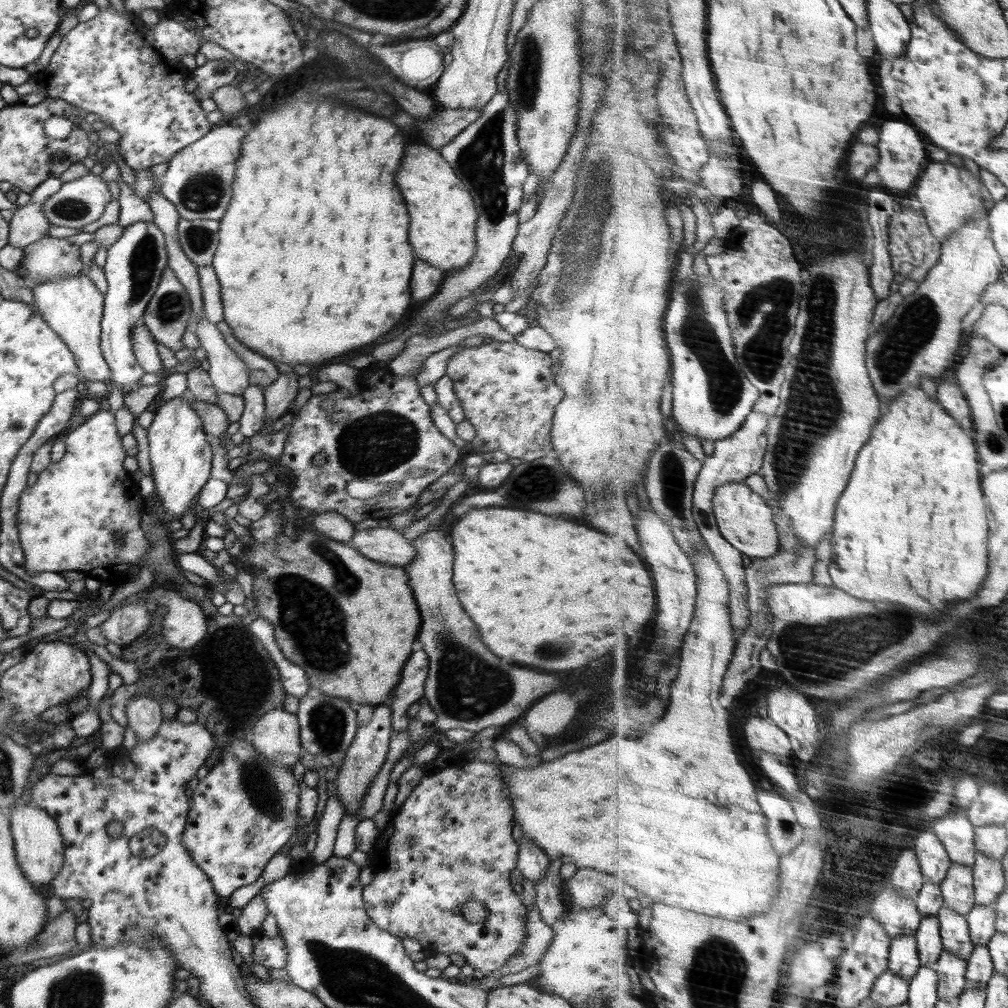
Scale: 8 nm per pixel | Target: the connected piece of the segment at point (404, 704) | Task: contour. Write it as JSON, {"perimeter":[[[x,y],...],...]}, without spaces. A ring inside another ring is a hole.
{"perimeter":[[[424,649],[412,652],[408,662],[404,664],[402,678],[392,695],[384,701],[386,707],[392,709],[392,731],[407,731],[407,711],[410,706],[423,697],[425,683],[428,678],[429,659]]]}

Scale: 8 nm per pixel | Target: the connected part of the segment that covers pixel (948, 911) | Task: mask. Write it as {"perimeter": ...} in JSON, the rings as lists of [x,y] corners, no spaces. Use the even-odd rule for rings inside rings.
{"perimeter":[[[947,904],[942,907],[939,917],[945,950],[970,960],[977,944],[974,944],[968,917],[950,908]]]}

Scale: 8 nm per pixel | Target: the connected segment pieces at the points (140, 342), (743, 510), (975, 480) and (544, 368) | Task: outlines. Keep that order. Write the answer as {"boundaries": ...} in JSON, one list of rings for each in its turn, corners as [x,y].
{"boundaries":[[[[138,323],[132,329],[133,351],[138,364],[146,373],[160,372],[163,369],[162,361],[156,350],[155,338],[150,334],[143,323]]],[[[735,481],[719,488],[715,496],[715,513],[723,535],[744,554],[755,558],[770,558],[781,549],[781,534],[775,510],[770,508],[768,500],[754,492],[745,481]]],[[[914,388],[912,392],[904,391],[902,396],[890,403],[890,411],[883,414],[883,419],[875,427],[871,442],[864,447],[857,459],[857,467],[853,472],[851,483],[844,492],[837,508],[835,518],[835,535],[833,536],[833,561],[830,564],[830,576],[833,576],[835,586],[864,600],[882,600],[882,602],[896,602],[914,608],[928,620],[938,620],[948,614],[948,608],[960,600],[972,598],[978,590],[982,590],[984,580],[991,574],[990,554],[990,518],[988,518],[987,496],[982,486],[982,472],[980,472],[979,445],[970,438],[964,428],[956,422],[956,417],[939,401],[932,398],[923,388]]],[[[515,340],[489,344],[470,342],[461,347],[447,362],[446,374],[452,379],[454,392],[464,410],[465,419],[476,429],[475,437],[470,441],[476,453],[501,450],[511,457],[512,462],[533,462],[543,458],[552,449],[551,430],[555,408],[560,404],[564,391],[554,382],[551,371],[552,360],[549,354],[540,350],[526,348]]]]}

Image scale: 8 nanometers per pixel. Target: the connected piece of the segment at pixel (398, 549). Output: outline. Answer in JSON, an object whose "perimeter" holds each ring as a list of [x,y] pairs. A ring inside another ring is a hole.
{"perimeter":[[[376,527],[355,531],[349,543],[362,556],[403,569],[415,560],[416,549],[403,533],[394,529]]]}

